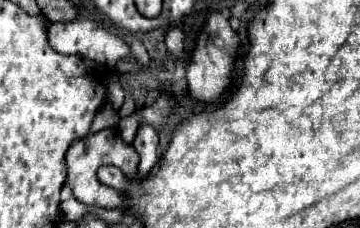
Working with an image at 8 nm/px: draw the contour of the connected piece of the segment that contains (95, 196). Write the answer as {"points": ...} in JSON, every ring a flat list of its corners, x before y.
{"points":[[103,129,99,133,89,133,87,137,81,137,77,141,71,143,71,147,67,149,67,167,69,167,69,177,67,183,73,189,73,195,77,197,77,201,81,201,83,205,99,205,105,209,117,209,123,203,123,195,117,193,111,187,105,187,97,181,97,169,101,165,115,165,119,167,129,179,137,175,137,165,139,165,139,155,133,149,133,145,127,145,117,129]]}

